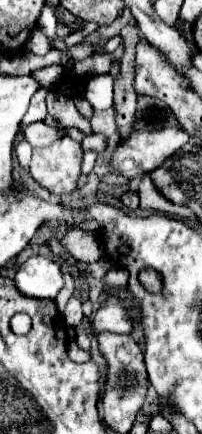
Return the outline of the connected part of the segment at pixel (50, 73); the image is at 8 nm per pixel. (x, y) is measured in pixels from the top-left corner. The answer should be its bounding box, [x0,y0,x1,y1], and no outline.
[32,64,64,86]

